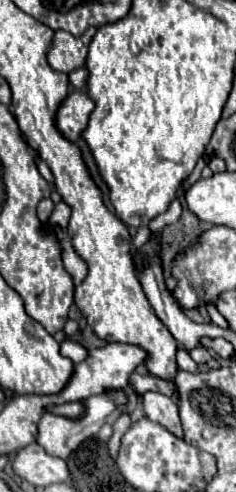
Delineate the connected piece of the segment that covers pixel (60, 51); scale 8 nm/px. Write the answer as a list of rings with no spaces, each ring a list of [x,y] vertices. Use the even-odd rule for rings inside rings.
[[[93,26],[79,38],[75,38],[73,34],[69,34],[65,30],[57,30],[55,38],[53,38],[53,48],[49,50],[49,56],[47,56],[51,68],[69,74],[71,70],[83,66],[87,60],[87,48],[89,48],[93,36],[95,36]]]

